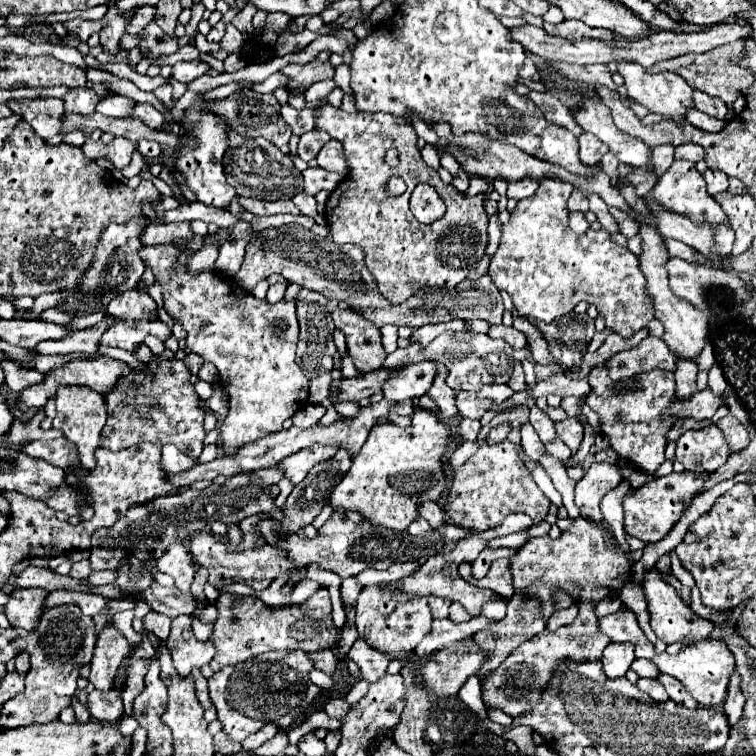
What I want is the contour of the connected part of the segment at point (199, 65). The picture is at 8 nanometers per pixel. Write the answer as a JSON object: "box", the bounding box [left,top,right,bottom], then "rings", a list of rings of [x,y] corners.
{"box":[172,61,210,83],"rings":[[[190,61],[190,63],[176,63],[174,65],[174,71],[172,71],[172,77],[180,83],[190,83],[202,75],[206,75],[206,71],[210,69],[208,63],[204,61]]]}

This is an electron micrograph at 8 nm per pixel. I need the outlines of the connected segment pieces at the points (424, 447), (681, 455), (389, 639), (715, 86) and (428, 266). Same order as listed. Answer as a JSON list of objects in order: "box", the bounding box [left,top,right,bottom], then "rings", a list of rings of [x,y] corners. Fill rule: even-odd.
[{"box":[330,409,450,531],"rings":[[[418,409],[408,427],[392,423],[374,425],[368,441],[352,459],[350,471],[342,477],[330,497],[334,509],[358,511],[372,525],[404,531],[420,517],[418,507],[424,501],[440,501],[446,493],[446,475],[442,469],[444,453],[450,441],[450,425],[432,411]]]},{"box":[676,425,728,475],"rings":[[[716,425],[686,431],[676,441],[676,459],[696,475],[714,473],[728,457],[728,443]]]},{"box":[356,585,432,659],"rings":[[[370,585],[362,589],[356,605],[356,629],[362,641],[366,641],[368,647],[382,651],[388,655],[388,659],[404,659],[408,653],[414,651],[414,647],[422,641],[422,637],[430,631],[432,615],[426,597],[408,599],[400,591],[380,589],[378,585]]]},{"box":[648,41,754,103],"rings":[[[734,41],[730,45],[722,45],[718,49],[710,49],[706,53],[688,53],[676,59],[668,59],[668,61],[660,61],[656,65],[652,65],[648,69],[648,73],[660,73],[660,71],[672,71],[678,73],[684,81],[688,81],[688,85],[692,89],[698,89],[702,93],[720,97],[724,103],[734,103],[740,95],[746,93],[746,89],[754,83],[754,75],[748,69],[742,69],[738,65],[738,59],[742,57],[742,49],[744,49],[744,41]]]},{"box":[314,105,488,303],"rings":[[[332,105],[314,111],[316,129],[328,131],[344,145],[350,173],[338,183],[326,203],[326,221],[334,243],[354,243],[366,253],[366,267],[374,275],[380,295],[390,303],[404,303],[418,289],[426,287],[456,287],[468,271],[480,261],[488,243],[488,217],[484,211],[484,195],[466,197],[454,185],[446,185],[438,173],[428,167],[416,147],[416,133],[408,121],[390,113],[346,113]],[[396,147],[400,163],[388,167],[384,153]],[[396,175],[402,177],[408,189],[400,197],[386,197],[384,185]],[[418,183],[428,183],[436,189],[446,205],[444,219],[422,225],[414,219],[408,201]]]}]

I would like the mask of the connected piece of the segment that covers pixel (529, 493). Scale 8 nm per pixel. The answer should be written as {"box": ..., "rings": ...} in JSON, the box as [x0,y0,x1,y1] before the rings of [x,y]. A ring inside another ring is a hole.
{"box":[446,405,552,531],"rings":[[[520,405],[514,411],[496,415],[488,425],[484,425],[480,429],[480,435],[478,435],[480,449],[460,469],[454,471],[454,481],[452,481],[450,493],[446,497],[446,513],[452,521],[452,525],[460,525],[462,529],[472,529],[472,531],[486,531],[486,529],[500,525],[500,521],[510,513],[526,513],[536,523],[546,519],[552,503],[538,489],[530,471],[524,467],[524,463],[518,457],[520,427],[524,423],[528,423],[528,407]],[[500,423],[510,423],[508,437],[502,443],[488,445],[488,441],[486,441],[488,433]]]}

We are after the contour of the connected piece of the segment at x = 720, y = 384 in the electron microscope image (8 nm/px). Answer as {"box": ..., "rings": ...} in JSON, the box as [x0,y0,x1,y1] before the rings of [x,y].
{"box":[708,365,728,397],"rings":[[[712,365],[712,369],[710,369],[708,387],[712,389],[712,393],[714,393],[716,397],[720,397],[720,395],[724,393],[724,389],[728,387],[728,383],[726,383],[726,379],[724,379],[724,375],[722,375],[722,371],[720,371],[718,365]]]}

